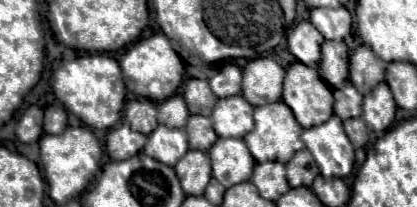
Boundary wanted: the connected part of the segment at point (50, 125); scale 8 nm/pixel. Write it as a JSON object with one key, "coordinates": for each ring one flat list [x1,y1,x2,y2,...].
{"coordinates":[[48,106,44,114,44,132,46,134,58,134,66,128,68,116,62,106]]}

